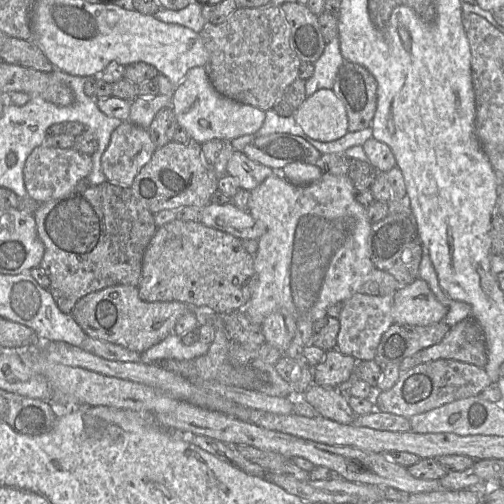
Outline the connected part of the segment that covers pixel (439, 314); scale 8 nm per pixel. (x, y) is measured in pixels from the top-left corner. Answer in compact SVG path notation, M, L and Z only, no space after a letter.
M421 278L413 282L400 285L394 292L393 320L398 324L430 325L443 320L448 309L438 301L428 283Z

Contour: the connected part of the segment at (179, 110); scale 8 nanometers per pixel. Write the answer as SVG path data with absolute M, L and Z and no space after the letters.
M205 67L191 68L177 85L172 98L172 109L178 125L183 127L190 138L202 144L212 139L233 140L257 132L265 120L265 111L232 100L219 93L211 84Z

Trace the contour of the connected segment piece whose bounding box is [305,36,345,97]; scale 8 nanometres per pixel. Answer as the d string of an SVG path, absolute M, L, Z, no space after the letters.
M336 36L326 44L323 53L314 62L314 73L305 82L306 96L311 96L319 89L332 89L336 74L344 62Z

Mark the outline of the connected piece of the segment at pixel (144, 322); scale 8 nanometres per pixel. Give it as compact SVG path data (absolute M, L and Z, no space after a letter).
M120 284L85 295L77 301L71 315L87 336L142 354L174 333L174 326L179 318L193 310L179 301L143 301L139 297L137 286Z

